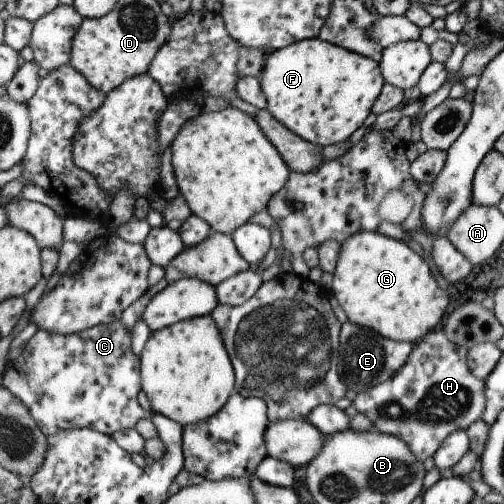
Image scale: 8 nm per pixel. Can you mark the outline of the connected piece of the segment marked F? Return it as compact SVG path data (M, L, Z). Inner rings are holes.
M318 37L266 53L258 82L268 114L295 136L321 148L360 134L384 84L373 58Z

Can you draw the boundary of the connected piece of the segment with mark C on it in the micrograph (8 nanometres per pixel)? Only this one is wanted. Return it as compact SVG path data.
M115 320L113 324L99 324L67 336L37 329L21 354L6 364L1 384L23 404L39 432L45 436L69 428L89 428L110 436L117 431L134 429L137 420L153 416L151 409L140 408L136 401L137 394L141 391L139 360L130 350L130 332L123 328L120 320Z

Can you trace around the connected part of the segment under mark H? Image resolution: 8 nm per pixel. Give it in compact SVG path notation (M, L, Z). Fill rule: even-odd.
M438 327L412 345L407 360L403 362L401 368L395 370L389 380L373 385L365 392L355 394L353 400L349 401L349 406L354 407L359 414L367 416L367 420L371 422L371 429L395 436L409 448L409 452L411 452L411 456L415 456L415 460L423 462L433 455L447 434L461 430L466 431L469 424L479 422L479 416L485 408L483 381L471 376L466 364L466 352L467 349L447 340Z

